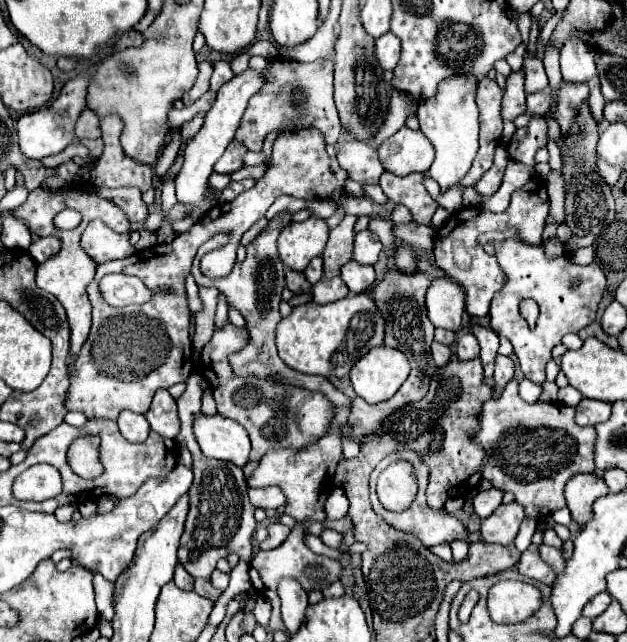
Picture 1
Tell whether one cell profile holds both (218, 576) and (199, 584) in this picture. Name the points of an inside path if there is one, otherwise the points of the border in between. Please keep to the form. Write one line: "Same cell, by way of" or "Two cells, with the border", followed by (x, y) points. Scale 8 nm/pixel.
Two cells, with the border (210, 580), (215, 588), (223, 592)

